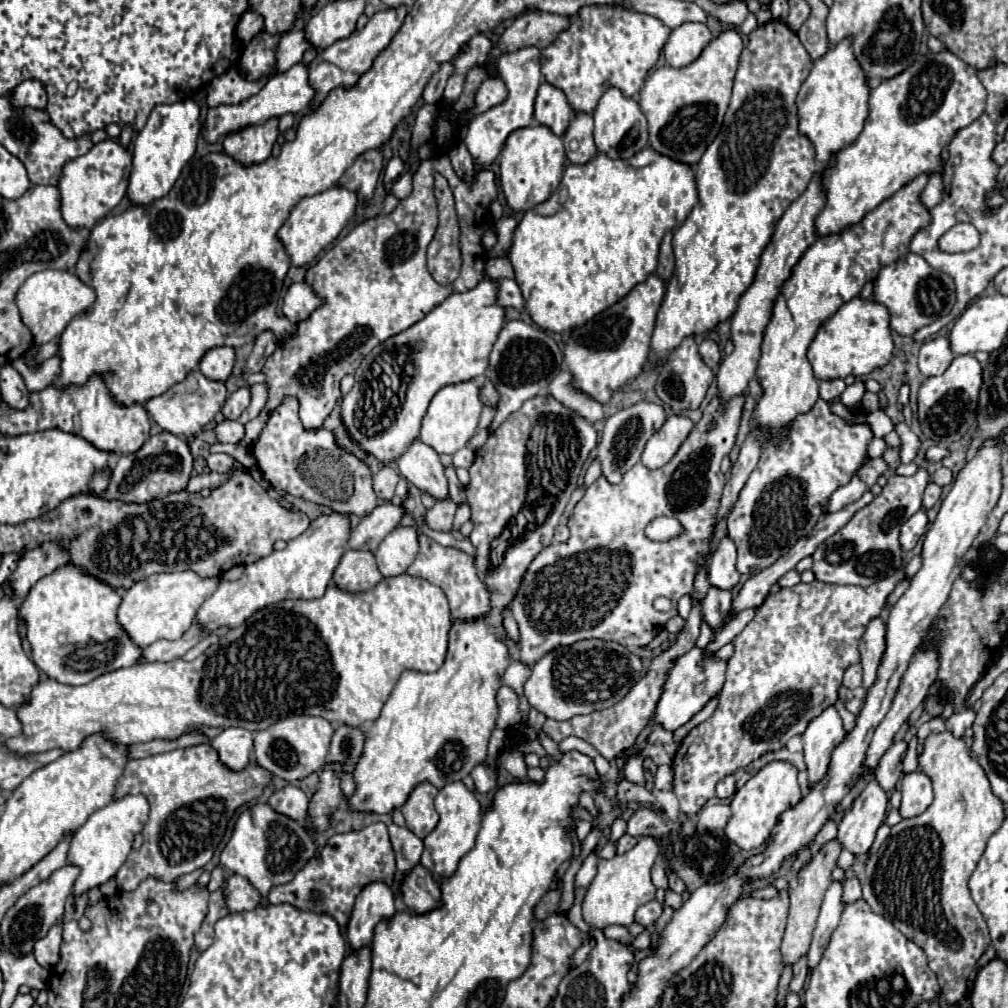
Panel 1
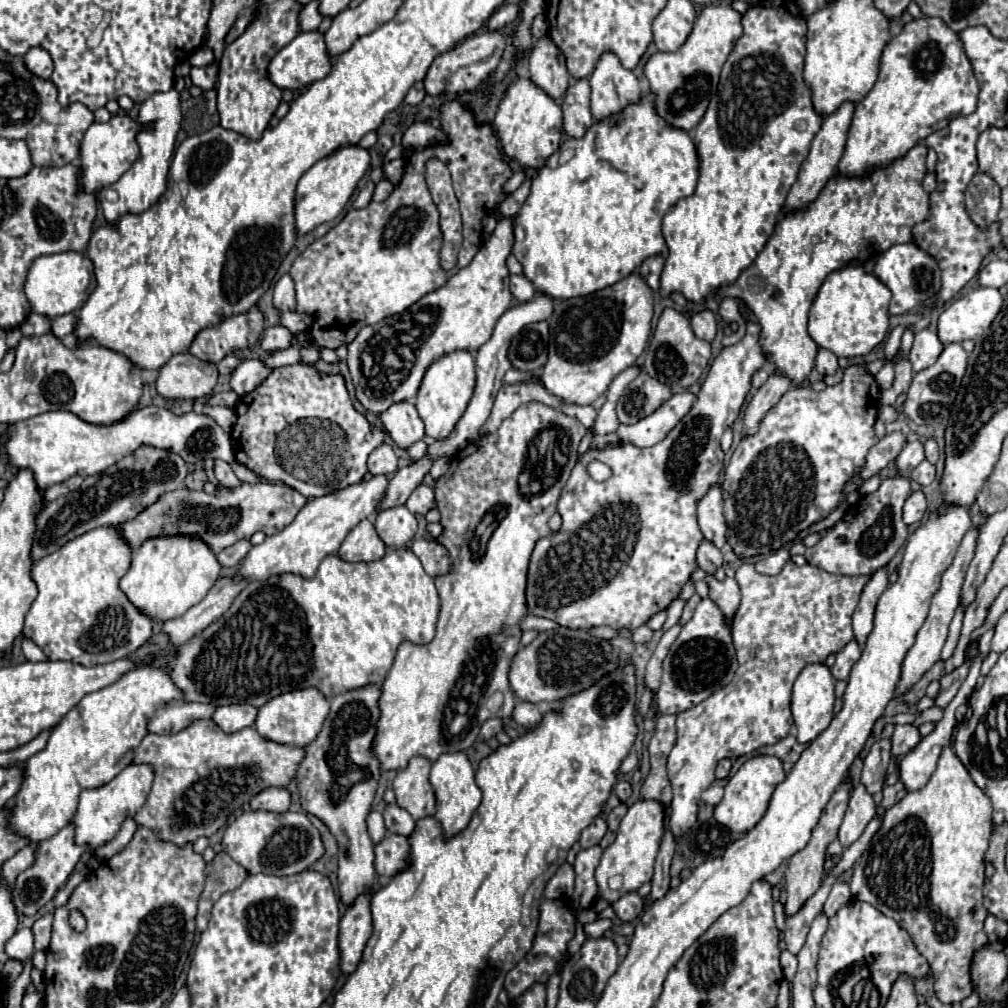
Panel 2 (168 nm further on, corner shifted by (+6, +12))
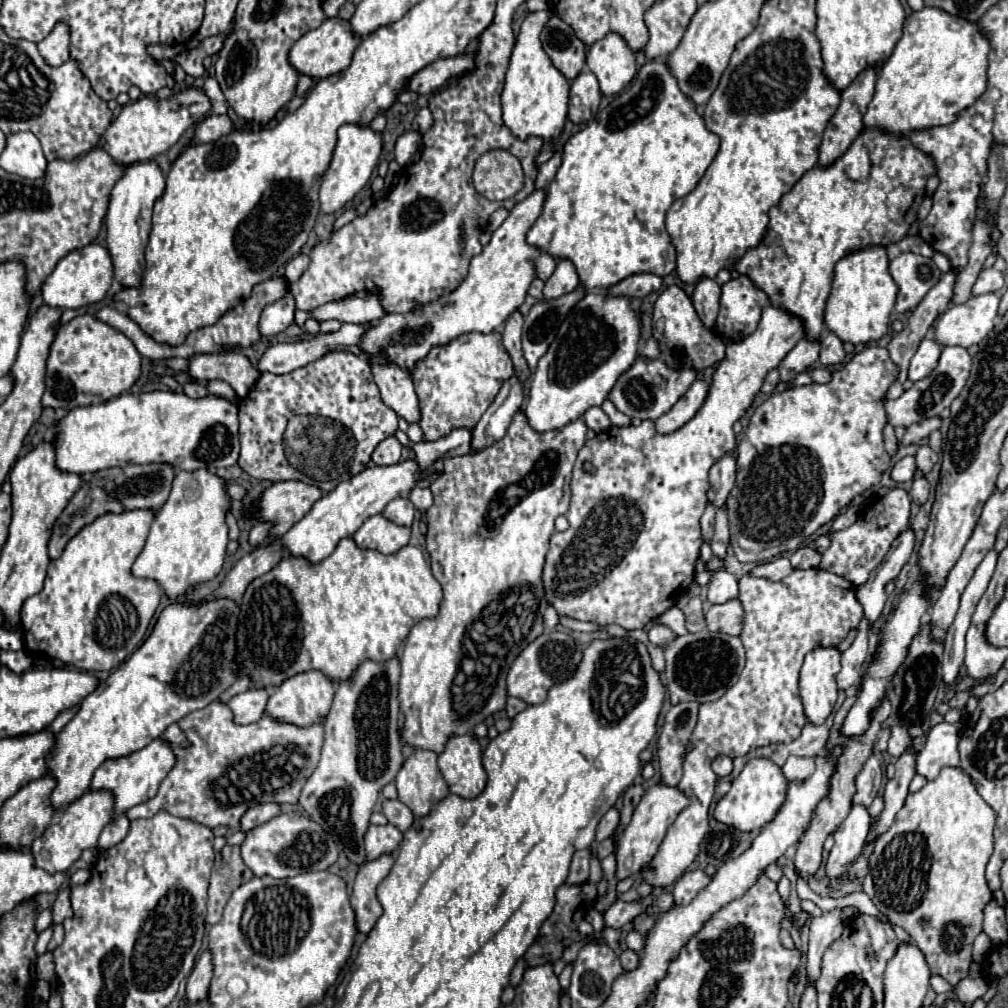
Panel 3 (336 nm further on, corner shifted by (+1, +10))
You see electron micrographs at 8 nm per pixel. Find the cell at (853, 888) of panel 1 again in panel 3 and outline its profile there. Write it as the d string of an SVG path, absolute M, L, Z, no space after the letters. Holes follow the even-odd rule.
M831 910L825 912L821 918L811 920L811 932L809 932L809 950L807 950L807 970L805 970L805 982L815 984L821 972L821 956L835 942L845 926L843 910Z

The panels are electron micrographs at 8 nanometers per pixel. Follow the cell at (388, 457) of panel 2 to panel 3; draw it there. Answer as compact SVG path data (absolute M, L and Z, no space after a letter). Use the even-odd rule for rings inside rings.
M389 436L377 444L377 448L373 452L373 462L379 466L397 464L401 460L401 450L403 450L403 446L399 444L399 440L395 436Z

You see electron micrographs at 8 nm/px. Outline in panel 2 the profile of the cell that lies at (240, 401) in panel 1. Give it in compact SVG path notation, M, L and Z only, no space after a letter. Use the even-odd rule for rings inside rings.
M244 360L232 374L230 378L230 388L244 396L248 392L252 392L254 388L258 388L258 384L262 384L262 380L270 374L270 370L260 362L260 360Z

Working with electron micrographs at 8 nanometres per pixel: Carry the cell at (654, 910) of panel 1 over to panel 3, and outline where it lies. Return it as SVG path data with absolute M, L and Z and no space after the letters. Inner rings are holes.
M613 902L607 910L605 910L605 914L603 914L603 918L605 918L605 926L609 926L609 928L623 928L625 924L629 924L629 922L633 922L635 920L635 916L639 916L643 910L641 910L641 906L637 904L637 902L631 902L631 904L627 904L627 902Z

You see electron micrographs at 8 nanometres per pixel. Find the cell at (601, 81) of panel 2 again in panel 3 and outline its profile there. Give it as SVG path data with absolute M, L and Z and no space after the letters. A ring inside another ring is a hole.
M615 32L591 44L587 50L587 66L597 76L605 96L621 92L637 74L635 52Z

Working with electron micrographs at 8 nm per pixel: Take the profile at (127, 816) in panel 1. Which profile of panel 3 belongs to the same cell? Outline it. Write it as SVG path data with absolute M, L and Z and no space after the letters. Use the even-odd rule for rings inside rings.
M155 738L151 744L147 744L141 750L135 750L123 758L113 758L113 760L103 762L103 766L99 766L93 774L91 788L93 790L101 790L101 788L113 790L115 816L117 816L117 814L123 814L125 810L129 810L131 806L137 806L137 804L153 798L157 794L161 780L169 774L169 770L175 766L175 762L177 762L177 758L175 758L171 744L163 738Z

